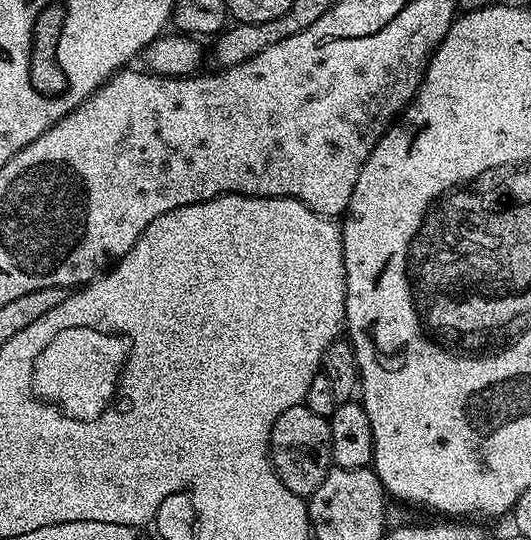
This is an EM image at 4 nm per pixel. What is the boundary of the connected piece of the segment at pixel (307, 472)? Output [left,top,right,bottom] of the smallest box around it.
[270,403,332,498]

